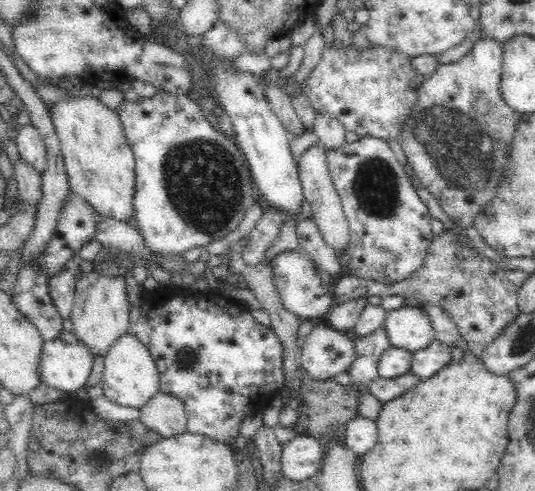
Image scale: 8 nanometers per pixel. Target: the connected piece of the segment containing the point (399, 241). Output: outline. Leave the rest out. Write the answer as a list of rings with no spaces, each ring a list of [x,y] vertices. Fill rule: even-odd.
[[[363,136],[352,143],[345,142],[338,148],[328,149],[326,160],[350,229],[347,273],[387,286],[411,277],[425,264],[427,247],[434,237],[431,232],[434,218],[413,186],[412,173],[395,158],[389,142],[379,137]]]

